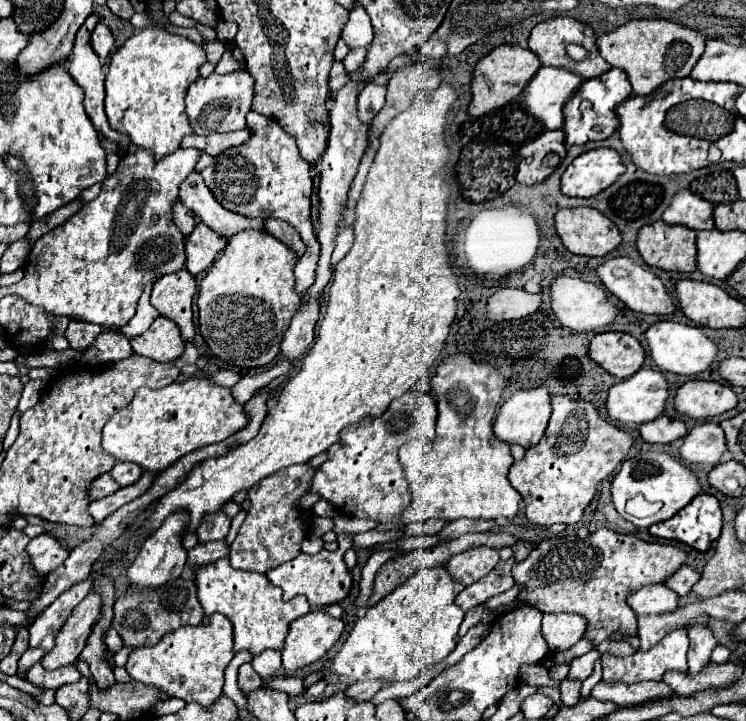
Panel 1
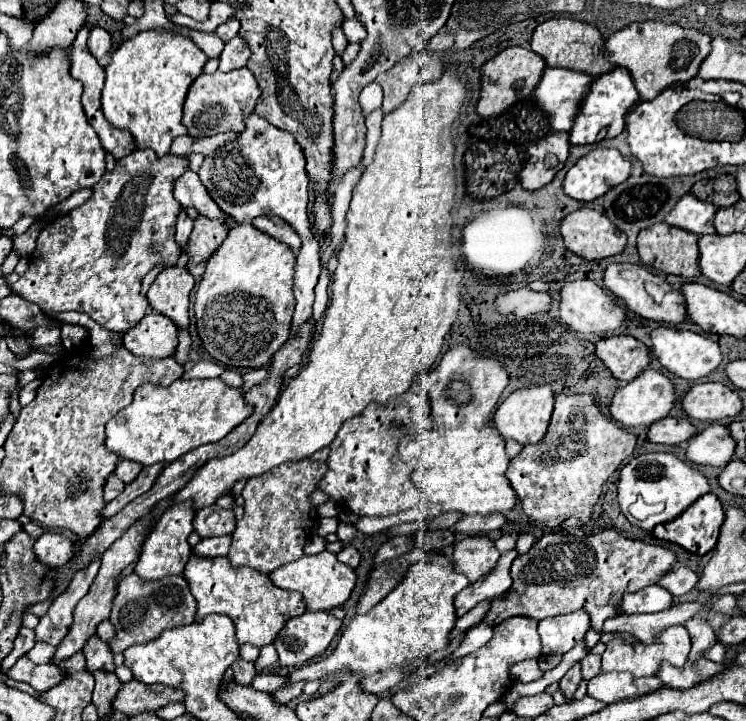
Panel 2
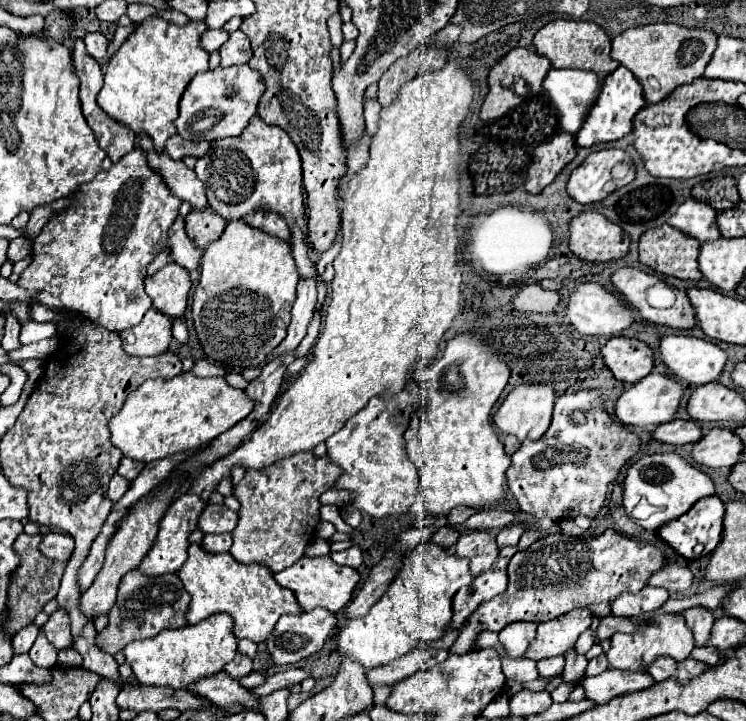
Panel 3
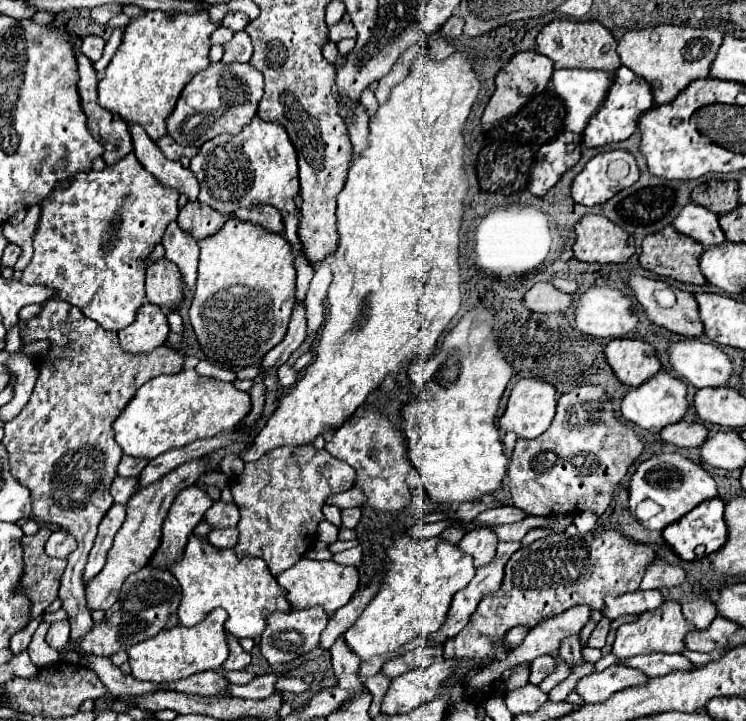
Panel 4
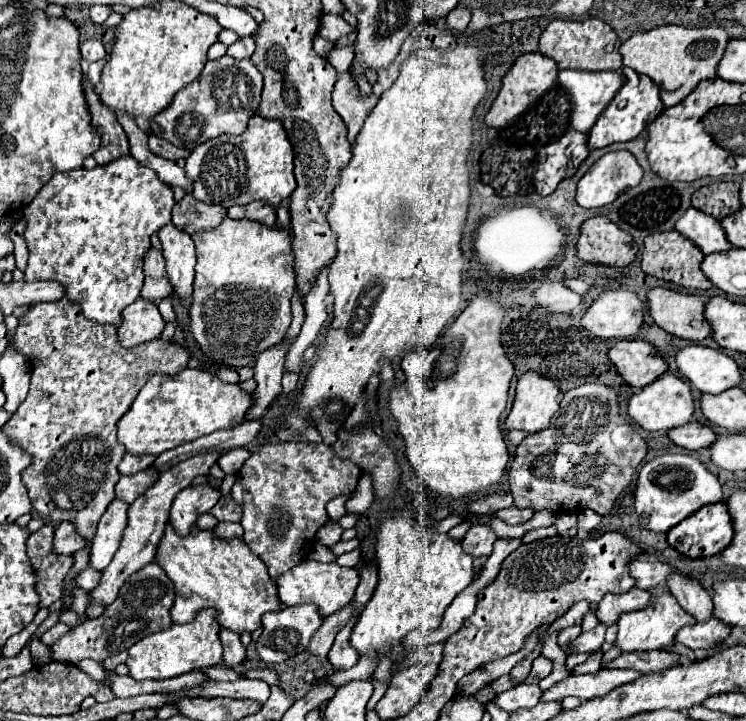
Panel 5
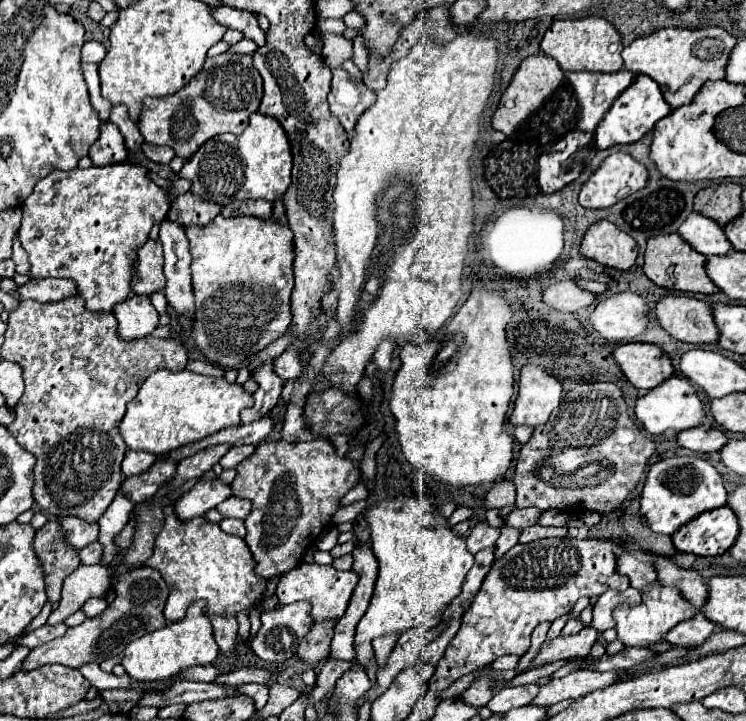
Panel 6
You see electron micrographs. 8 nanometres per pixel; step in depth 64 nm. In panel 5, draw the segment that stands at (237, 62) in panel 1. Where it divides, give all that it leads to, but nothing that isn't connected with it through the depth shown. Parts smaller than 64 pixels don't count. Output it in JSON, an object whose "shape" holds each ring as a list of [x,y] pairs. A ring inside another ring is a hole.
{"shape":[[[244,36],[244,38],[240,38],[238,42],[234,42],[232,46],[228,46],[228,56],[234,56],[234,58],[250,58],[252,56],[252,52],[254,52],[254,40],[252,38],[248,38],[248,36]]]}

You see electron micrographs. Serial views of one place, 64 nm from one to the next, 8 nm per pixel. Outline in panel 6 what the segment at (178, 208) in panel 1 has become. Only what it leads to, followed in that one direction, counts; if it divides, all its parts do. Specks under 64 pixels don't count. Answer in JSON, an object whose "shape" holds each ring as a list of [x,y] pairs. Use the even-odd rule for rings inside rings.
{"shape":[[[164,220],[160,226],[160,242],[164,246],[164,296],[170,308],[180,316],[194,318],[194,292],[190,276],[190,252],[184,228],[172,220]]]}

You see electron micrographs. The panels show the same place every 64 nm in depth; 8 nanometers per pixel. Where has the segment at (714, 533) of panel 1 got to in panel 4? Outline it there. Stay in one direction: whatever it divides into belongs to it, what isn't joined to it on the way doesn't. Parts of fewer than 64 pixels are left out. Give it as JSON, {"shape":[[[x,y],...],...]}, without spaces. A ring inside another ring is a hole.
{"shape":[[[720,498],[702,502],[692,512],[688,512],[688,516],[670,524],[662,534],[682,560],[700,560],[704,556],[710,556],[712,552],[718,552],[728,540],[728,526],[724,522],[724,502]]]}

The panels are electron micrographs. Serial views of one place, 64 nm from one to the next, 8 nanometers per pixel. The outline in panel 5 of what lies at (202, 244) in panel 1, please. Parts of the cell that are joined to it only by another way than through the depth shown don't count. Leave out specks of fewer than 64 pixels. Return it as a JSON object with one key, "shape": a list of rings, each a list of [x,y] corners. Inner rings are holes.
{"shape":[[[186,194],[180,202],[176,202],[176,208],[172,208],[172,224],[186,230],[188,234],[196,230],[212,230],[222,222],[224,216],[224,208],[198,202],[192,194]]]}

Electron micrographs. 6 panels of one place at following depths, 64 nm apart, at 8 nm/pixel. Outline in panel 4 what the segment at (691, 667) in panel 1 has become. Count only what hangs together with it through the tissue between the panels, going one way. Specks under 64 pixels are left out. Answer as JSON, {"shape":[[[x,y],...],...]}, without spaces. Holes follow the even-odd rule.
{"shape":[[[682,594],[680,606],[684,616],[696,626],[696,628],[708,628],[710,622],[716,618],[716,606],[714,602],[704,594]]]}

